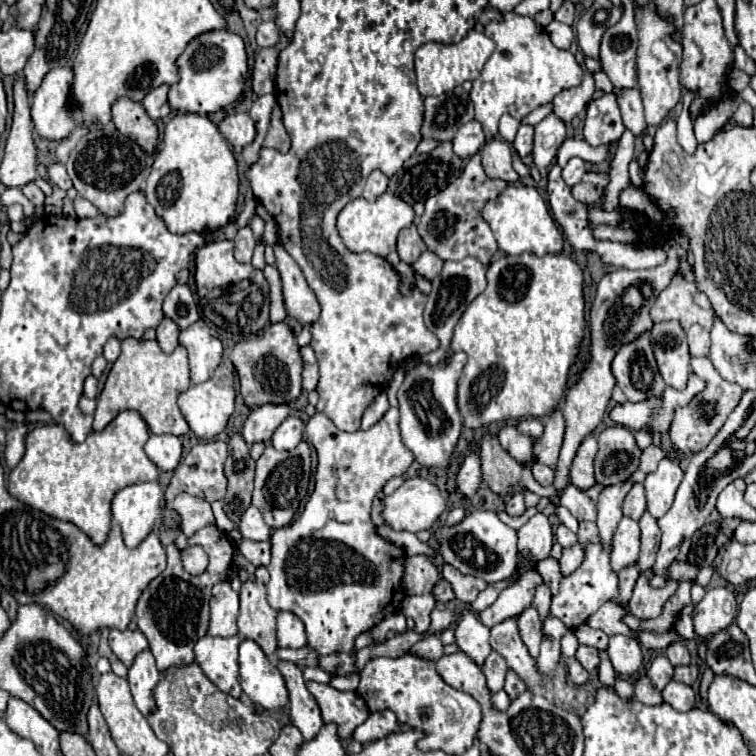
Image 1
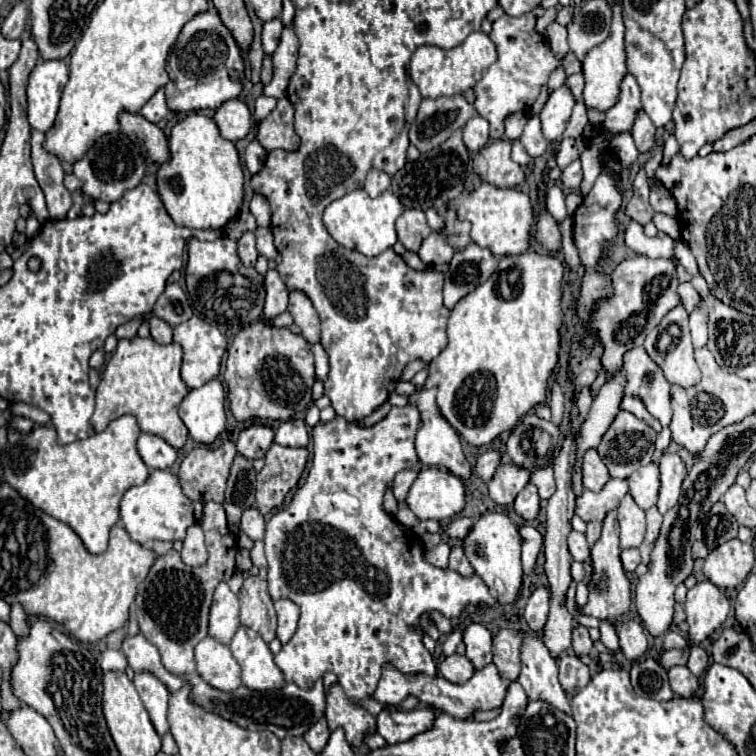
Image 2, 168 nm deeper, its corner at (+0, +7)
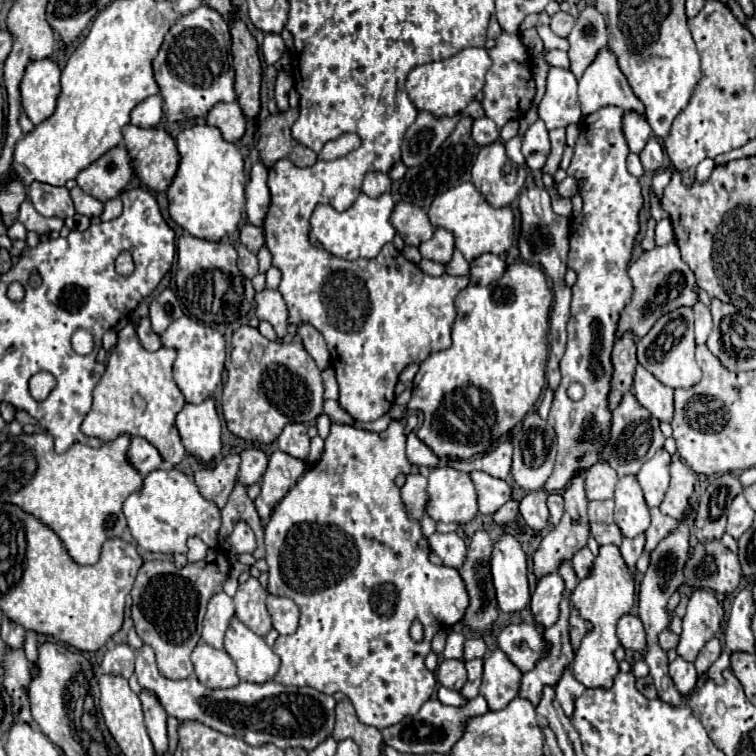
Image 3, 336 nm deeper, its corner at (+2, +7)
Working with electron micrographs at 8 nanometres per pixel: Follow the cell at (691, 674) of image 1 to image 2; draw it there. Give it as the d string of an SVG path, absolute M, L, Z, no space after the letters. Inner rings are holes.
M692 646L690 658L688 658L688 664L686 664L686 666L690 668L690 672L692 672L694 676L700 678L700 676L704 674L706 666L708 666L708 654L706 654L706 650L700 648L700 646Z

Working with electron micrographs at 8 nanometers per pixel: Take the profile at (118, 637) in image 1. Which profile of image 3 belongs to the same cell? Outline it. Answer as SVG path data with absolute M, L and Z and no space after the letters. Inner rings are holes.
M144 644L136 650L136 676L142 688L154 692L164 706L164 710L178 720L198 720L222 734L242 738L252 746L272 742L286 748L304 748L312 750L334 728L334 704L336 700L328 694L322 694L308 686L282 686L276 682L250 684L240 682L234 688L212 690L206 688L196 676L184 680L170 680L162 676L156 668L154 650Z

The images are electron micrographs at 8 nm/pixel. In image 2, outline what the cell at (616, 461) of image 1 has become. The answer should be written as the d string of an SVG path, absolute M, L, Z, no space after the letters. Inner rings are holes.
M622 410L616 416L616 420L612 422L612 426L608 428L608 432L602 436L602 442L598 446L598 456L608 466L612 478L628 478L634 470L652 462L652 456L654 456L654 450L656 450L656 446L654 446L656 436L658 436L656 430L650 428L644 420L640 420L634 414Z

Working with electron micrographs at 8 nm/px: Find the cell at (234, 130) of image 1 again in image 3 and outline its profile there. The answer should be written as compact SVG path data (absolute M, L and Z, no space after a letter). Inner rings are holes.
M234 100L234 102L218 102L210 112L208 112L208 118L206 122L210 126L216 126L220 128L222 136L228 140L228 142L236 142L244 136L246 132L246 116L240 108L240 104Z

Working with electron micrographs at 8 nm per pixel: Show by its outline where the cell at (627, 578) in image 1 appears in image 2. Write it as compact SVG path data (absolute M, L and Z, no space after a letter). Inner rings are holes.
M626 548L626 550L622 550L622 564L624 564L626 572L634 572L636 566L640 564L640 552L638 552L638 548Z

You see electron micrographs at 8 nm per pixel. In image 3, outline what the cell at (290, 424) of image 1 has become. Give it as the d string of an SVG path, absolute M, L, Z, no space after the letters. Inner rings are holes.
M288 424L284 426L282 434L278 436L278 448L294 458L306 460L308 458L308 448L310 448L310 438L306 432L306 424Z

